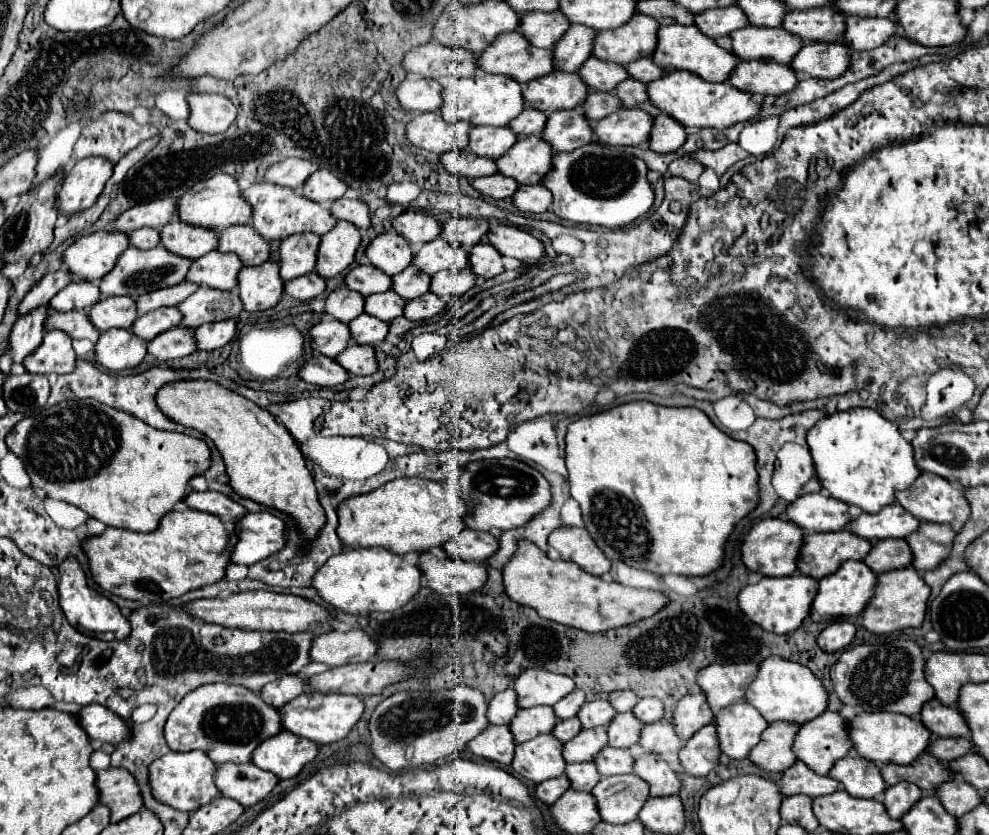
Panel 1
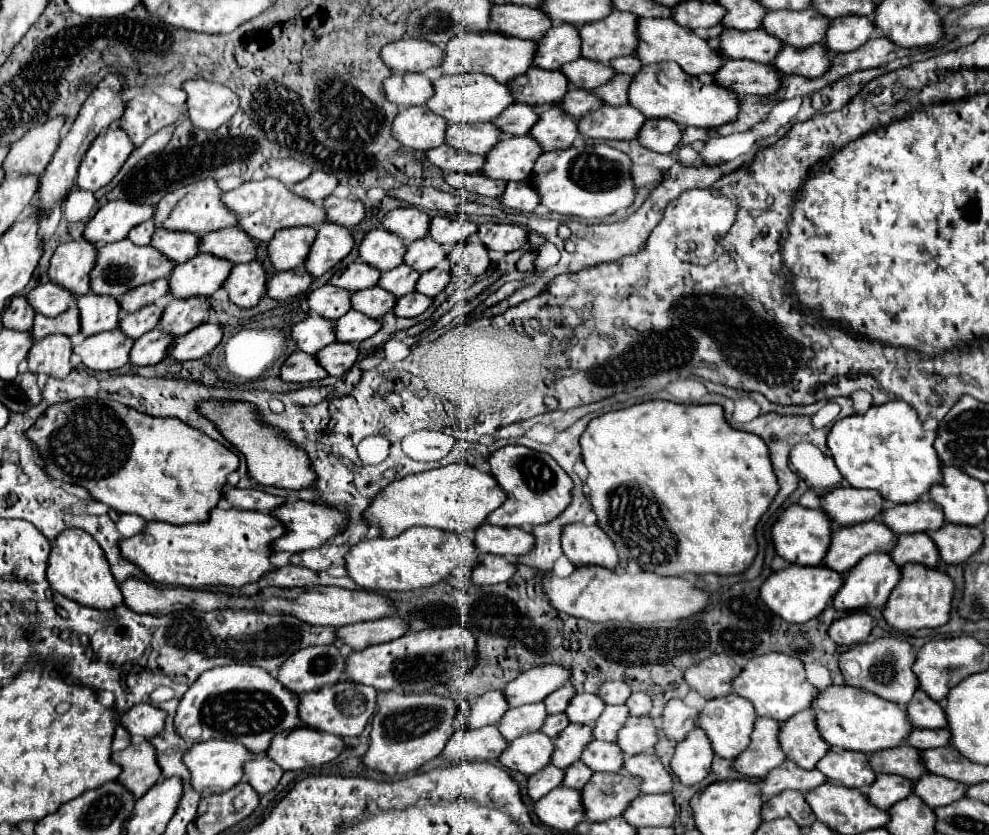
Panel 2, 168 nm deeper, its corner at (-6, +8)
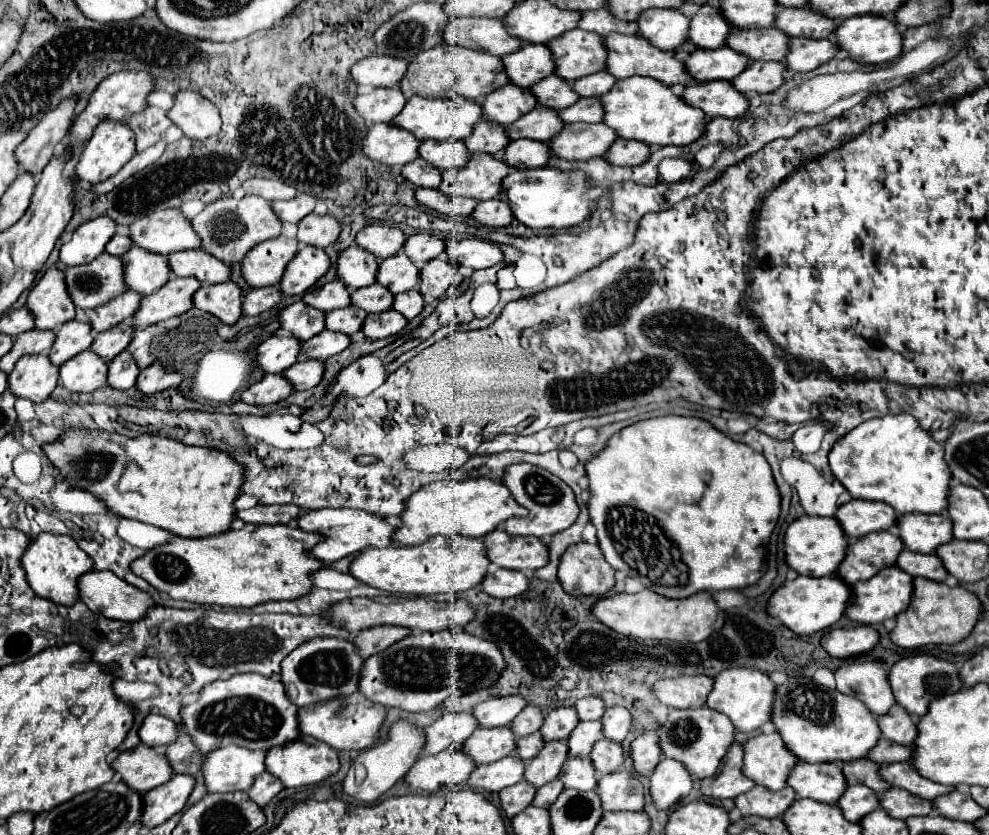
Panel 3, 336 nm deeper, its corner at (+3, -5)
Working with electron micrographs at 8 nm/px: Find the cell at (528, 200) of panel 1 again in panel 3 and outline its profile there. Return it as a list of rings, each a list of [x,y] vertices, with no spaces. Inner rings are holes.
[[[490,199],[490,201],[480,201],[476,205],[476,211],[472,213],[472,217],[488,227],[506,227],[510,225],[512,219],[512,211],[508,211],[506,203],[500,203],[500,199]]]

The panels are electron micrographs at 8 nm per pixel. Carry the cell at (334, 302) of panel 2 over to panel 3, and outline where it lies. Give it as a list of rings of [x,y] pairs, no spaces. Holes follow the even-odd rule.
[[[304,301],[288,305],[280,313],[282,329],[288,329],[298,337],[300,341],[308,341],[310,337],[316,337],[324,331],[324,311],[316,307],[308,307]]]

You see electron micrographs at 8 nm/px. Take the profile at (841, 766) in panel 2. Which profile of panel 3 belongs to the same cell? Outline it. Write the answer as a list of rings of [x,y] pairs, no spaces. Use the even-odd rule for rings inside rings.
[[[800,761],[788,777],[788,785],[798,797],[808,797],[822,803],[838,803],[848,783],[836,763],[804,763]]]

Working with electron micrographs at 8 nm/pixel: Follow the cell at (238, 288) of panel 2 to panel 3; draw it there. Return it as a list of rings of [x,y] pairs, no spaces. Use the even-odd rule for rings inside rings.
[[[234,281],[202,285],[194,293],[194,305],[212,313],[226,325],[234,325],[242,317],[242,289]]]

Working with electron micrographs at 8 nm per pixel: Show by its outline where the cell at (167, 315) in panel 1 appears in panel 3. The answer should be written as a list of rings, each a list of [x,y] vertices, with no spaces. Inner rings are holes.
[[[122,321],[120,325],[116,325],[104,333],[98,333],[90,349],[96,355],[100,355],[106,363],[110,363],[118,353],[122,353],[128,347],[128,343],[132,341],[132,335],[134,335],[134,329],[132,329],[130,321]]]

